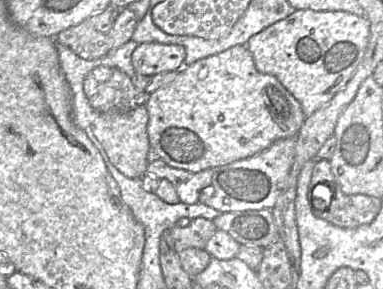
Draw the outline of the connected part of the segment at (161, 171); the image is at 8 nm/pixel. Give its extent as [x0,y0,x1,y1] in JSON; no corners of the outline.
[147,159,213,204]

